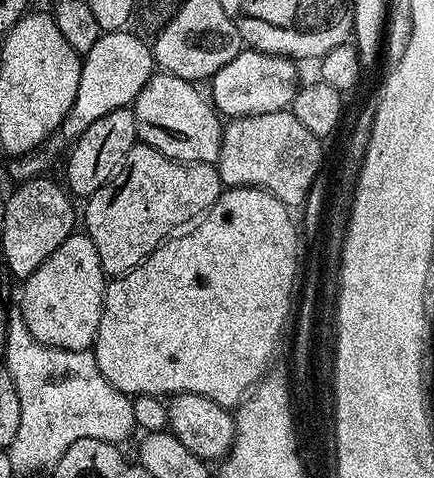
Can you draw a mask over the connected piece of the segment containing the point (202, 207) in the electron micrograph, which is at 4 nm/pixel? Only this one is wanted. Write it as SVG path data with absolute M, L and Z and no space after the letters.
M135 143L122 161L121 177L122 182L111 197L109 188L98 189L90 194L85 202L87 205L84 229L100 255L102 272L107 275L121 275L127 273L129 269L135 269L152 250L157 249L171 235L177 234L183 228L181 225L185 221L193 222L199 215L205 214L224 191L220 175L213 164L174 161L171 157L166 157L160 151L153 149L151 145L141 143Z

